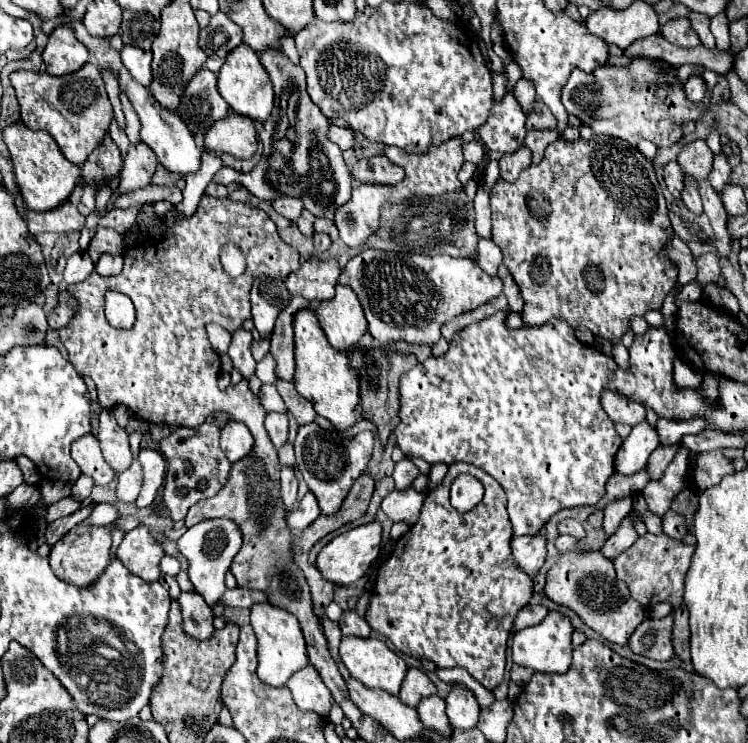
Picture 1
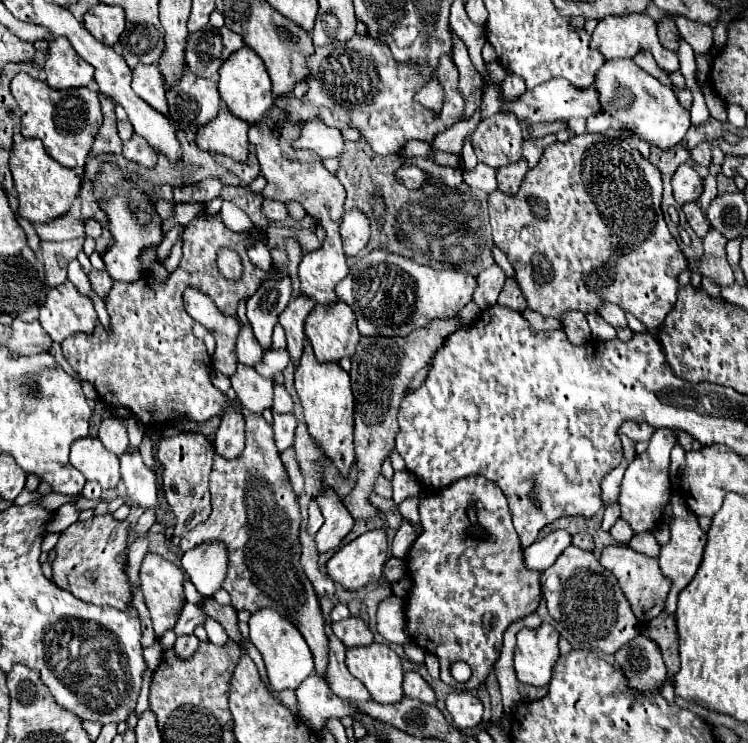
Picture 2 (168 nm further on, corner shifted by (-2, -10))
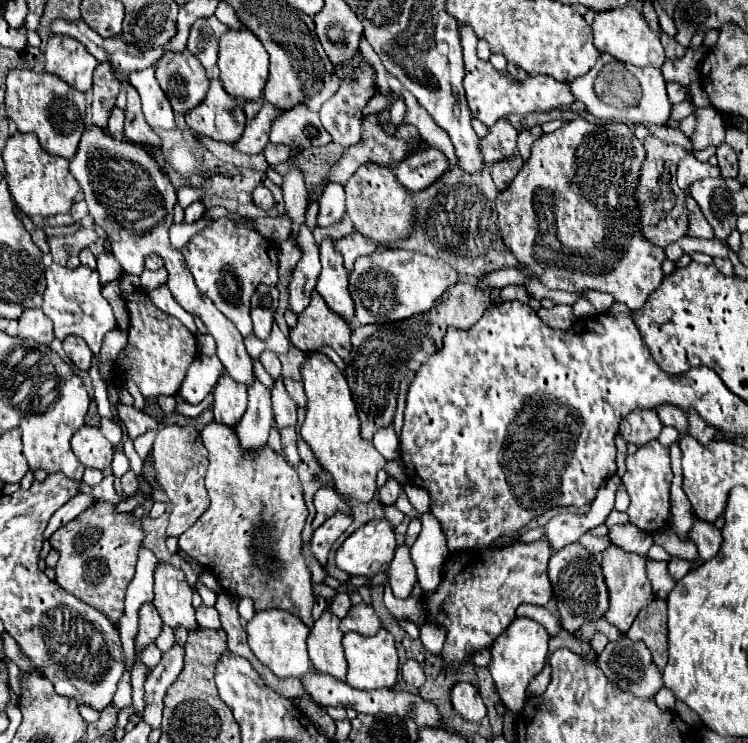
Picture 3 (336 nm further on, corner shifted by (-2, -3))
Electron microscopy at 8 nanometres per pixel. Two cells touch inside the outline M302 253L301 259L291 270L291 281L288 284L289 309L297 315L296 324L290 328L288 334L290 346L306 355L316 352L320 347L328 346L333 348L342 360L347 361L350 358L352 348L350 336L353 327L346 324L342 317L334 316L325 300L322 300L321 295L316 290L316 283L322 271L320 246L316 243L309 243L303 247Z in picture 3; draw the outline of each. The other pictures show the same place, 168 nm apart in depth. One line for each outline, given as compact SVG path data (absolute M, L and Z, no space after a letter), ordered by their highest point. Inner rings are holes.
M309 243L303 247L302 253L301 259L291 270L291 281L288 284L289 309L296 315L309 306L311 294L316 290L316 283L322 271L320 246Z
M313 290L309 306L299 312L296 324L290 328L290 346L306 355L328 346L337 352L342 360L349 360L353 327L346 324L342 317L334 316L322 300L317 290Z

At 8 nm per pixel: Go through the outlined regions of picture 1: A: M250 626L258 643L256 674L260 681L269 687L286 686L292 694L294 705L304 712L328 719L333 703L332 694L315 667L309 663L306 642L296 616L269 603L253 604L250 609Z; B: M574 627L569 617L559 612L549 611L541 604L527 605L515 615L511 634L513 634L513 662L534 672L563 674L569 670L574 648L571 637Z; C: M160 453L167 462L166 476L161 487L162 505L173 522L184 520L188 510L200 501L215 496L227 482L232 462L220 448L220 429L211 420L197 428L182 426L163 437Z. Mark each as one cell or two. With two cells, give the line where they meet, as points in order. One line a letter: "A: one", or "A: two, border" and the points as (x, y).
A: two, border (309, 663), (301, 667), (286, 682), (286, 685)
B: two, border (549, 611), (540, 621), (519, 629), (513, 635)
C: one

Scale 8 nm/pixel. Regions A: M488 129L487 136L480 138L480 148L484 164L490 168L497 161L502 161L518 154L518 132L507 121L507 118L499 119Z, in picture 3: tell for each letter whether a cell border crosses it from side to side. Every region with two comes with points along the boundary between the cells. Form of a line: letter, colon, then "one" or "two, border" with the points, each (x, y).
A: one

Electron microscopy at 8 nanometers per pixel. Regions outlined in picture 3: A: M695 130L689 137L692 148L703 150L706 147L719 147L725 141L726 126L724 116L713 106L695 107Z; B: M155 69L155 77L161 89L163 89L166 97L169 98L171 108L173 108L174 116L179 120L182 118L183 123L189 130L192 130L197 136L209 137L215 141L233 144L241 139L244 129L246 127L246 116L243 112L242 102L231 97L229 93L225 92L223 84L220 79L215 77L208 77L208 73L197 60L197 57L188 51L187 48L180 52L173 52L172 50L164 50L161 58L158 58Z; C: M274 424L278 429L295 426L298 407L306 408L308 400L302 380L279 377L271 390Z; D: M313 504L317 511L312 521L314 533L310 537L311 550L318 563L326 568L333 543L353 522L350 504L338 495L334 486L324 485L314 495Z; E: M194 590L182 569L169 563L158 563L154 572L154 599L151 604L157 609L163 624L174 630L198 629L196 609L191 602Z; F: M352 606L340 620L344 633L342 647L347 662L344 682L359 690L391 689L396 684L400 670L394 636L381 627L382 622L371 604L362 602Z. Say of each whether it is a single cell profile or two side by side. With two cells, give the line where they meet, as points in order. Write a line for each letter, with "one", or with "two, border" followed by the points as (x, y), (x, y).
A: one
B: two, border (209, 77), (204, 97), (195, 106), (190, 108), (182, 118)
C: two, border (284, 379), (283, 384), (286, 392), (298, 406)
D: two, border (351, 516), (345, 515), (342, 512), (336, 512), (313, 529)
E: one
F: two, border (381, 628), (371, 635), (361, 635), (353, 631), (344, 634)

